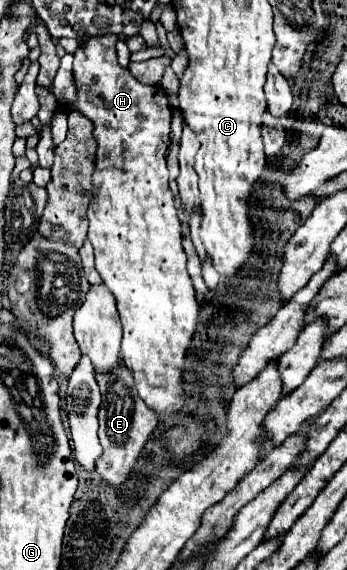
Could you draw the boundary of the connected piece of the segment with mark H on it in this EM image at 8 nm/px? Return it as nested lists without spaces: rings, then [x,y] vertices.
[[[103,35],[91,37],[89,41],[85,41],[85,49],[77,49],[73,61],[77,101],[59,105],[59,109],[65,113],[79,111],[87,119],[91,119],[95,127],[93,137],[97,141],[97,155],[93,173],[93,199],[87,209],[87,239],[95,249],[95,269],[117,299],[117,309],[123,325],[121,353],[125,365],[135,375],[139,397],[157,413],[171,417],[185,403],[185,395],[181,389],[183,369],[179,365],[185,363],[185,353],[199,319],[199,303],[195,299],[195,289],[185,267],[187,257],[181,247],[181,225],[177,219],[177,209],[173,205],[169,171],[165,165],[165,151],[171,145],[171,107],[167,103],[167,95],[159,87],[139,83],[129,73],[129,69],[123,69],[117,63],[115,43],[115,35]]]

